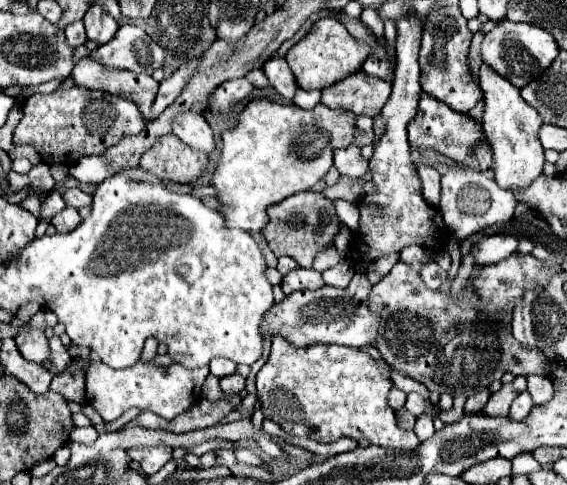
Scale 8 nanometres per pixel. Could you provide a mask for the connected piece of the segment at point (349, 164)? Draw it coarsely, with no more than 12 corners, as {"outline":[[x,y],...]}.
{"outline":[[356,145],[334,153],[340,175],[364,177],[368,161]]}

